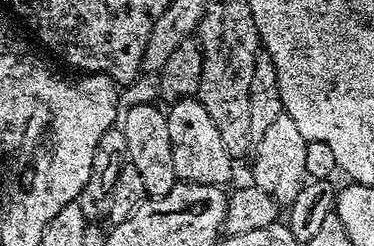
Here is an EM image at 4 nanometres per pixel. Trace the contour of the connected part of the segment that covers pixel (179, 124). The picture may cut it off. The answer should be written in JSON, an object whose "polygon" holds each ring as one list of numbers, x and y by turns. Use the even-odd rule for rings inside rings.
{"polygon":[[199,97,190,98,173,105,167,111,170,128,170,149,174,151,174,172,180,182,193,182,202,186,227,187,232,178,234,159,226,144,222,144,216,121,206,112]]}

